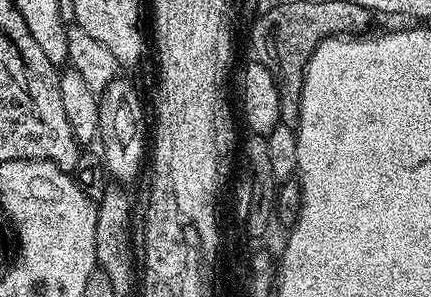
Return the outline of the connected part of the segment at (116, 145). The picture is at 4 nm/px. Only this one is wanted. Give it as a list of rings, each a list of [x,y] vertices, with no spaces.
[[[124,77],[113,79],[105,92],[100,94],[98,131],[101,156],[106,174],[116,182],[128,183],[141,171],[143,159],[147,157],[147,131],[145,135],[145,121],[141,99],[137,95],[134,85]]]

